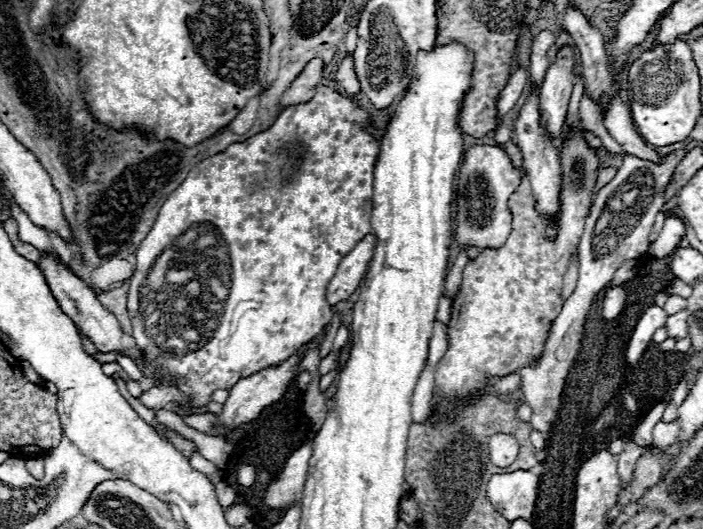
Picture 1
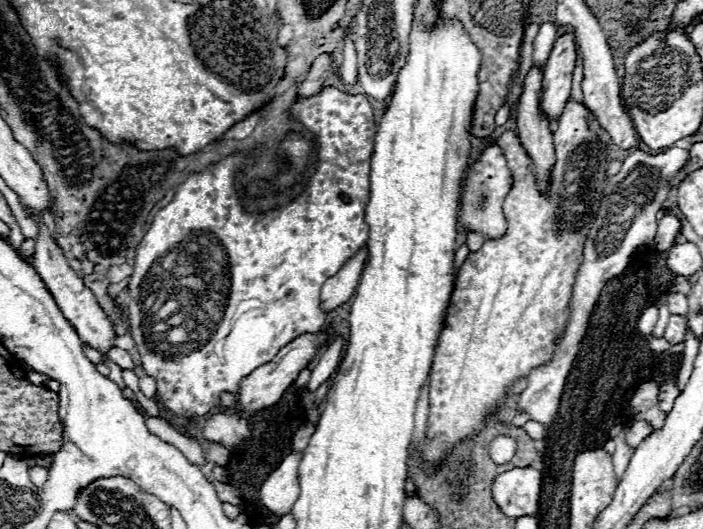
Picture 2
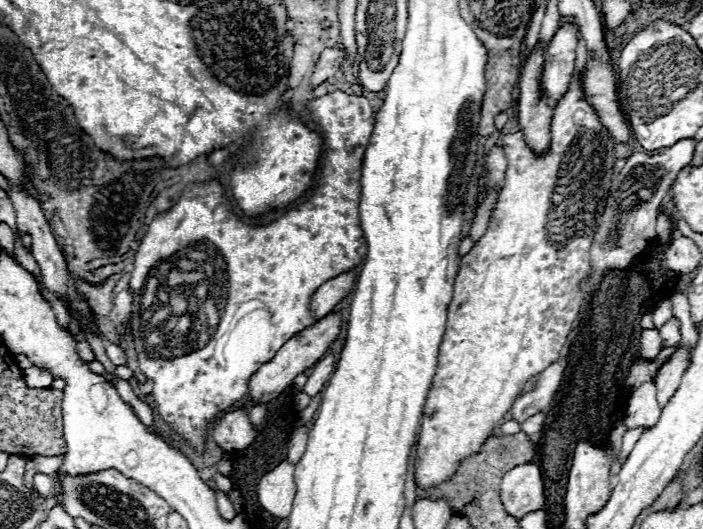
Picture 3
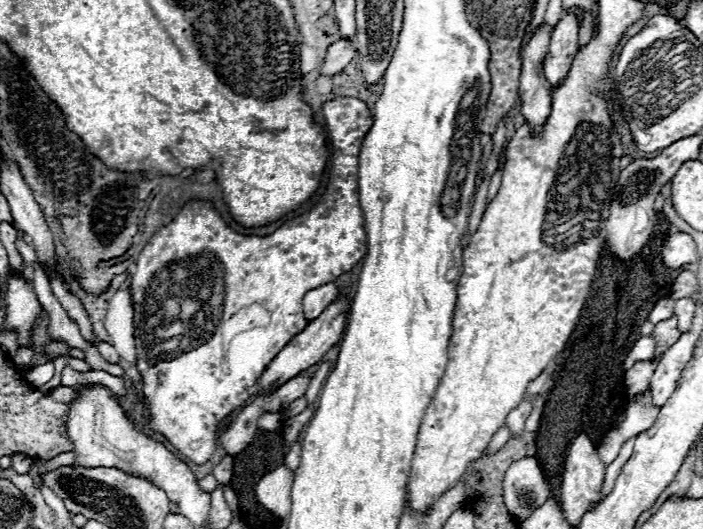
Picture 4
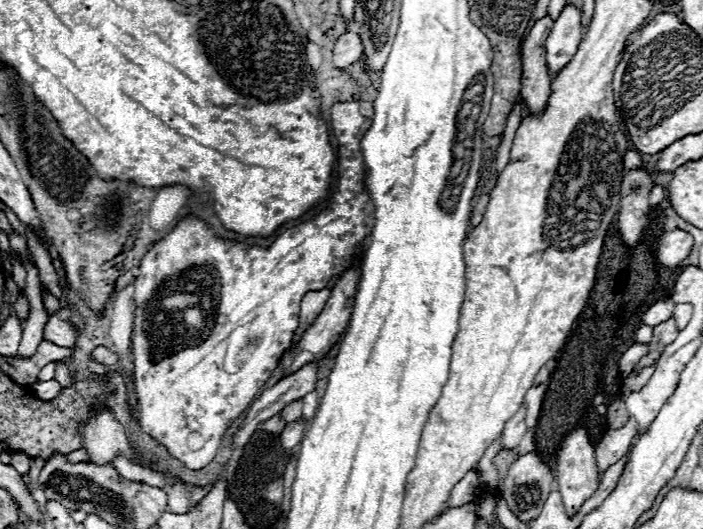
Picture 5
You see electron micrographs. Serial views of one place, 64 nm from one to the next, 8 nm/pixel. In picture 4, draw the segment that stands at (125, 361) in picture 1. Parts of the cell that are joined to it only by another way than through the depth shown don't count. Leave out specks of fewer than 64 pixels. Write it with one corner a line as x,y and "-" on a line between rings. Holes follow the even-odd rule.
102,342
102,344
98,346
98,352
100,352
100,354
102,354
102,358
104,358
106,362
110,362
110,364
118,364
118,362
120,362
120,356
118,356
118,352
114,350
114,346
112,346
112,344

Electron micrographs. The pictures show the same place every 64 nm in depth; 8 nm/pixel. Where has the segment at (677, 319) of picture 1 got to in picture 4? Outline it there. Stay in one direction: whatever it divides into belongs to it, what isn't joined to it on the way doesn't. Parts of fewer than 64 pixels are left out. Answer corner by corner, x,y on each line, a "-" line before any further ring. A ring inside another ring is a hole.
672,316
670,320
656,324
654,336
656,336
656,358
658,358
662,352
666,352
680,338
680,332
676,328
676,318

